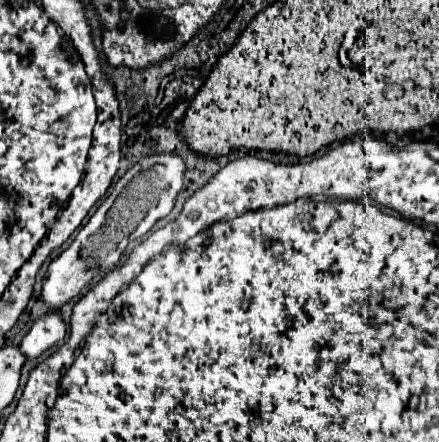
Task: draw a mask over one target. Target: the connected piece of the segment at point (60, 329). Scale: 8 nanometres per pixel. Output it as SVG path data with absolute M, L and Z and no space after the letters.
M58 312L44 314L32 324L28 334L22 338L20 350L26 354L28 360L32 360L40 356L44 350L48 350L52 344L60 342L64 334L66 334L66 326L64 326L62 316Z

